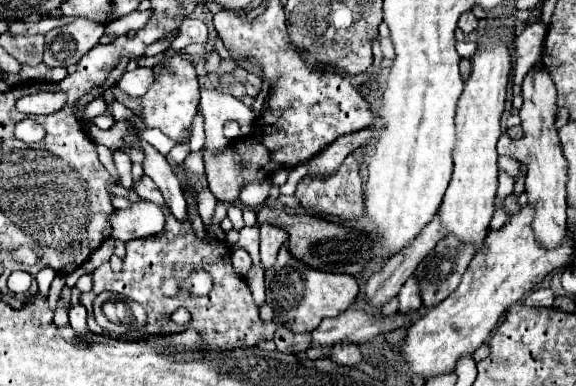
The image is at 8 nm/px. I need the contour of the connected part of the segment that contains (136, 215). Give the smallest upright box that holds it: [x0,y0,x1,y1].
[109,200,165,242]

